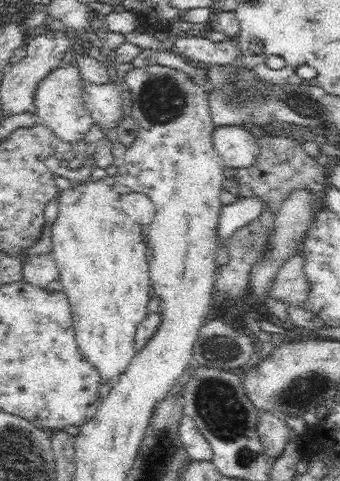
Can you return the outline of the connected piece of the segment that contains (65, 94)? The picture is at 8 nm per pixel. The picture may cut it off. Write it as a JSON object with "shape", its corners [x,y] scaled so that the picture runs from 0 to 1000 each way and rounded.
{"shape":[[[182,133],[150,143],[109,175],[97,191],[97,227],[112,243],[112,258],[132,262],[176,287],[176,293],[229,295],[271,266],[268,241],[247,220],[253,177],[232,139],[212,133]]]}

